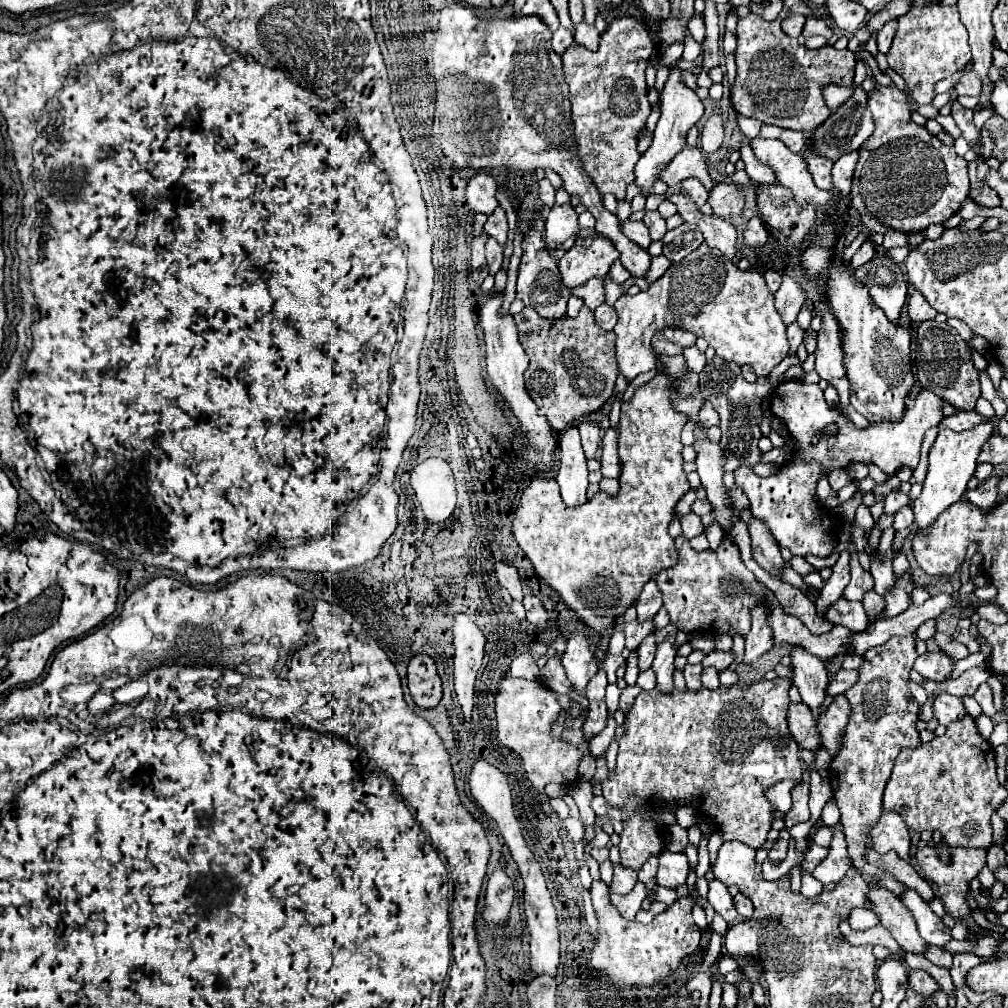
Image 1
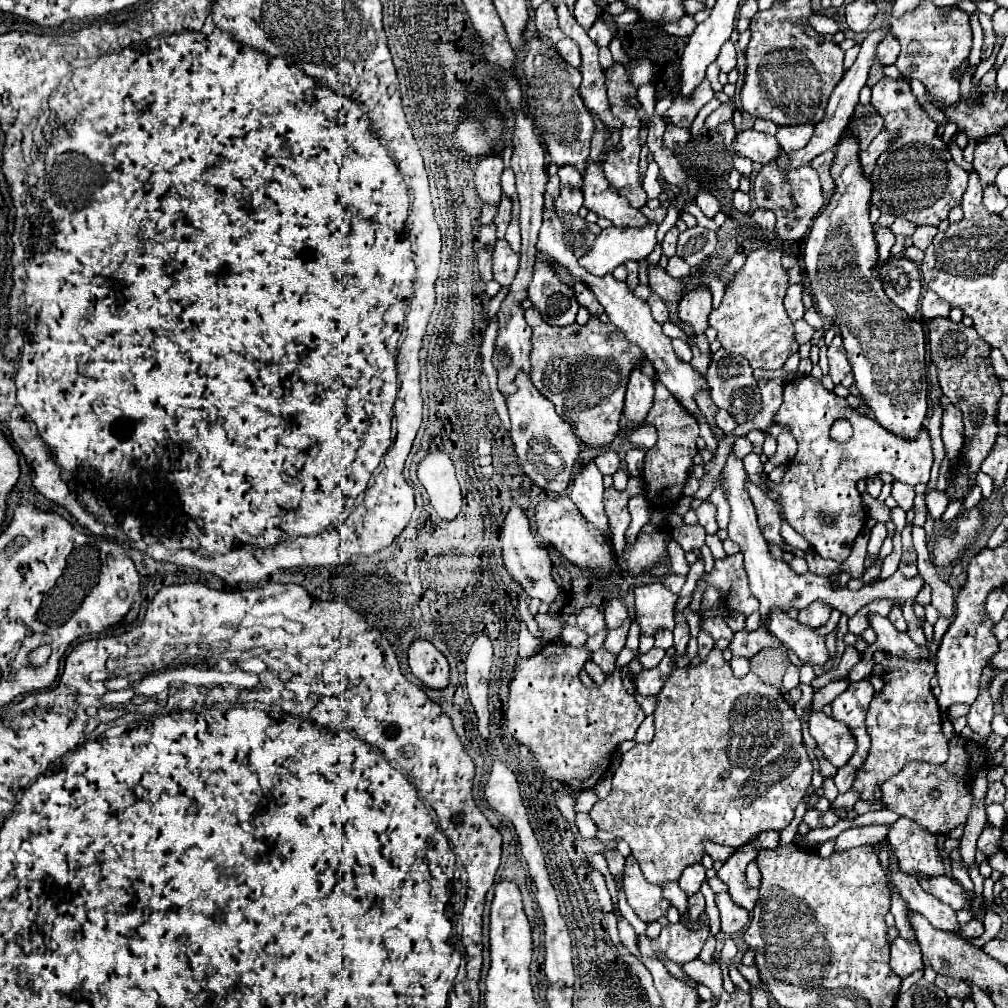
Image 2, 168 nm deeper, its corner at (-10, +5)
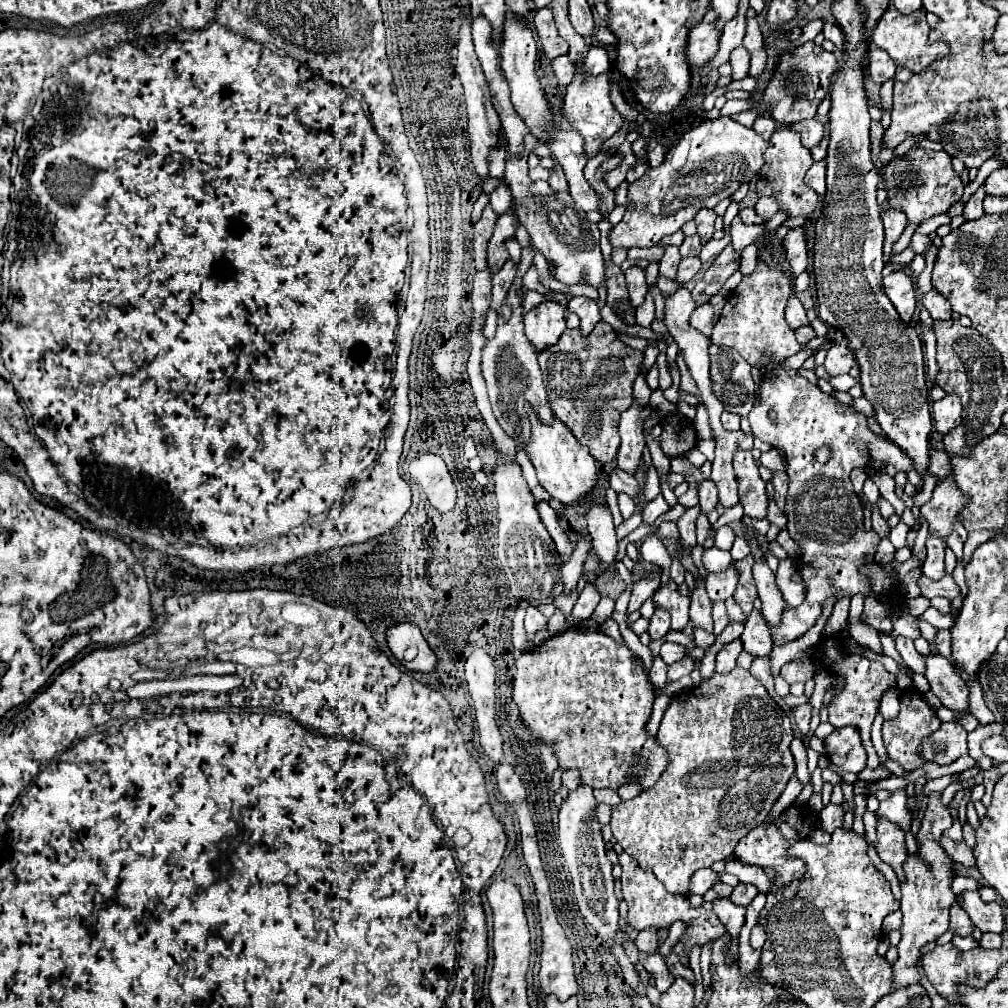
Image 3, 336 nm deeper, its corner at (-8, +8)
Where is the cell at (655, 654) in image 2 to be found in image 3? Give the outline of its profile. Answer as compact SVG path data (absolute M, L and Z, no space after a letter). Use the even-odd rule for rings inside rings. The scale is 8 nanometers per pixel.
M665 643L663 649L661 649L661 657L663 657L663 661L667 665L681 661L685 655L687 655L687 649L683 645L679 645L679 643Z

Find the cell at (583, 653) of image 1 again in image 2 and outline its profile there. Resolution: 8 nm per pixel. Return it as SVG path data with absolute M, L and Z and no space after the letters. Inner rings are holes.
M595 606L583 608L581 614L577 616L577 628L583 630L587 636L593 636L593 634L605 630L607 624L605 624L605 618L603 618L603 612Z

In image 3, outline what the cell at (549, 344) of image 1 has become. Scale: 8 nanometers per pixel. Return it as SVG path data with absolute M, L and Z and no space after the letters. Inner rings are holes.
M601 321L589 337L583 337L581 329L565 329L557 345L539 353L553 413L569 427L581 445L589 447L589 453L599 463L609 463L617 455L619 417L633 403L631 391L641 361L643 351L627 347L605 321Z

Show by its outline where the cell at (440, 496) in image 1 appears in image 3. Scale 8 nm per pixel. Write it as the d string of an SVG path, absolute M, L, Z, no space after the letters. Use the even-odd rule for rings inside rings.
M425 453L411 461L409 465L411 479L425 491L429 503L445 513L455 505L455 485L445 467L445 461L439 455Z

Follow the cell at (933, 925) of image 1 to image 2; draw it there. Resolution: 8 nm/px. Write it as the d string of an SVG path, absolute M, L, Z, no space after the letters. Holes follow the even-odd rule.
M969 920L967 924L961 924L961 928L959 928L959 932L957 932L957 936L961 936L961 938L965 938L965 940L969 940L969 938L979 938L983 934L983 924L979 922L979 920Z

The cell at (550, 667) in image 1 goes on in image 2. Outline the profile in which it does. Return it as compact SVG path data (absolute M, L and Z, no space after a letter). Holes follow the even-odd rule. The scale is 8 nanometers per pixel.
M625 620L623 626L619 626L619 628L615 628L615 630L607 630L607 636L605 636L605 642L603 642L603 648L605 648L607 652L619 654L619 652L623 650L629 624L631 624L631 620Z

